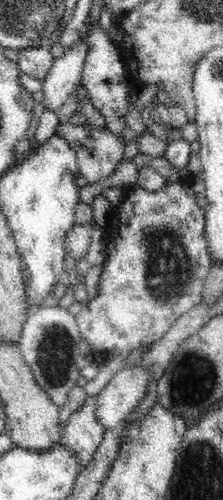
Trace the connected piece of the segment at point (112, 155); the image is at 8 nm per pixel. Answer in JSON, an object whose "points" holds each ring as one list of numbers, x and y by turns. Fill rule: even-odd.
{"points":[[71,121,58,122,56,135,67,141,78,161,80,178,87,183,97,183,113,173,124,159,123,137,117,137,105,128,98,128,88,122,75,125]]}

